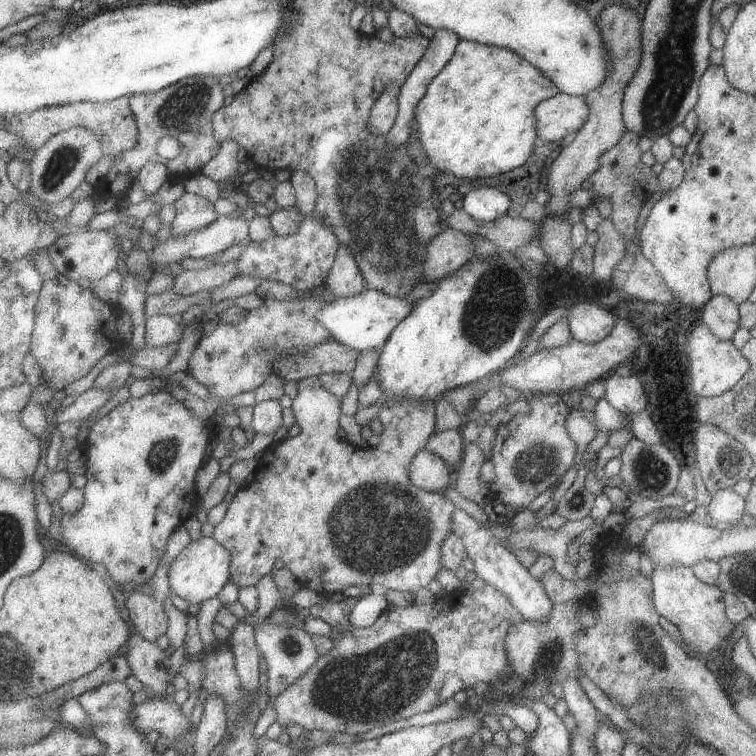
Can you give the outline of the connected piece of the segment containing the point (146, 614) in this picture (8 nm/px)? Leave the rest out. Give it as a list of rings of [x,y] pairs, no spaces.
[[[133,592],[127,597],[125,614],[134,631],[147,641],[155,643],[159,636],[167,635],[169,631],[166,607],[151,595]]]

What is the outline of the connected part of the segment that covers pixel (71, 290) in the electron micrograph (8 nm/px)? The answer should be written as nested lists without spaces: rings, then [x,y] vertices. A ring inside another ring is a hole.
[[[57,276],[57,278],[52,280],[45,281],[43,286],[43,290],[41,290],[40,301],[37,304],[37,320],[36,320],[36,330],[34,331],[32,337],[32,356],[38,363],[38,366],[42,370],[42,378],[44,380],[44,384],[47,385],[49,389],[56,389],[63,387],[66,383],[71,384],[75,380],[83,378],[93,370],[93,367],[103,356],[106,354],[110,354],[115,350],[119,350],[123,347],[121,344],[120,338],[126,336],[126,334],[122,334],[119,336],[119,316],[121,309],[117,305],[112,305],[109,303],[105,303],[101,301],[95,294],[93,294],[93,290],[83,288],[81,284],[78,284],[77,281],[73,281],[72,279],[66,278],[65,276]]]

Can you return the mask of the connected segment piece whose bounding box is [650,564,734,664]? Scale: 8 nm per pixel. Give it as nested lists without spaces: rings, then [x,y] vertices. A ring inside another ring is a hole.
[[[681,564],[653,566],[650,580],[652,604],[657,615],[679,630],[681,640],[685,642],[683,646],[689,648],[693,659],[705,664],[713,650],[727,646],[725,638],[731,634],[734,626],[725,618],[723,593],[717,586],[700,582],[691,567]]]

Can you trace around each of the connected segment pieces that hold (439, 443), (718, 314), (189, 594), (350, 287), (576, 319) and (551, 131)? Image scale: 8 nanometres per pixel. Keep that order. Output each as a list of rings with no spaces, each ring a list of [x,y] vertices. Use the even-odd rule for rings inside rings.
[[[460,429],[443,430],[431,434],[426,448],[437,454],[437,457],[443,458],[456,470],[461,464],[463,443]]]
[[[713,295],[703,306],[701,322],[718,340],[730,340],[739,329],[738,306],[727,296]]]
[[[214,537],[195,540],[189,543],[174,559],[168,570],[170,589],[189,603],[198,603],[219,597],[232,578],[233,556],[231,552],[217,542]]]
[[[341,244],[331,276],[327,278],[328,290],[338,298],[361,294],[370,286],[349,248],[351,246]]]
[[[587,300],[571,304],[567,316],[572,338],[588,344],[606,338],[616,322],[615,316],[609,310],[604,310]]]
[[[557,92],[533,108],[535,134],[547,143],[562,140],[567,134],[579,131],[588,113],[583,97]]]

